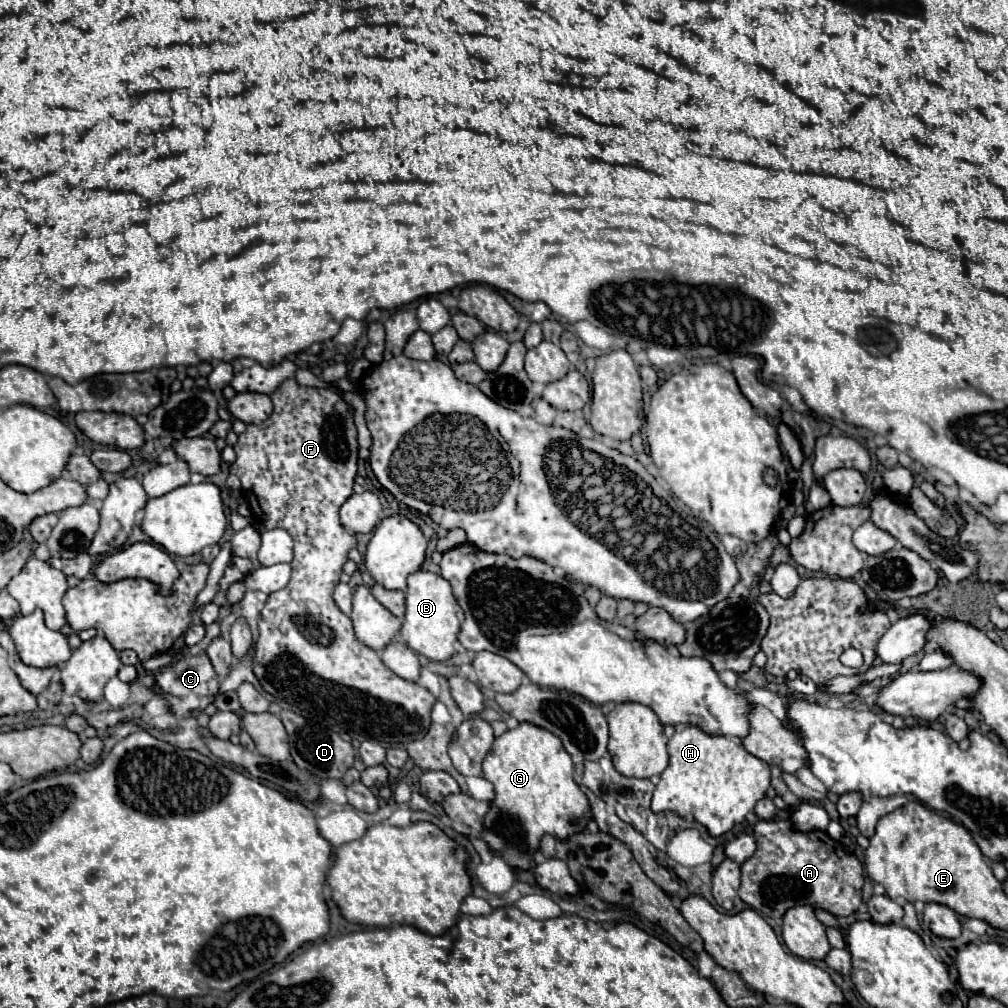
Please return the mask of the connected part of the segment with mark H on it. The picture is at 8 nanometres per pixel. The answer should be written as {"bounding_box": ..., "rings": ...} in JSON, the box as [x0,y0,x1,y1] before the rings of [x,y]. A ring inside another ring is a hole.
{"bounding_box":[650,726,770,836],"rings":[[[696,726],[676,728],[676,734],[668,740],[668,756],[670,760],[654,790],[650,810],[654,814],[676,812],[682,818],[692,816],[708,828],[710,836],[722,836],[734,824],[740,824],[770,786],[770,766],[750,756],[740,740],[710,736]]]}

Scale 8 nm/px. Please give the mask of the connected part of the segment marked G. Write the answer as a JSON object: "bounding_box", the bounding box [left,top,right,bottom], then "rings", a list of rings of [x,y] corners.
{"bounding_box":[480,724,592,870],"rings":[[[518,724],[518,728],[504,732],[500,738],[494,740],[494,748],[484,760],[482,776],[494,784],[496,796],[484,816],[480,840],[484,840],[486,846],[496,852],[496,856],[500,856],[512,870],[532,870],[536,866],[536,860],[528,854],[538,852],[544,834],[550,834],[558,840],[568,840],[572,834],[588,830],[592,822],[590,802],[580,786],[574,782],[572,774],[574,764],[568,752],[562,748],[562,742],[556,736],[550,736],[550,732],[542,732],[542,728],[534,728],[532,724]]]}

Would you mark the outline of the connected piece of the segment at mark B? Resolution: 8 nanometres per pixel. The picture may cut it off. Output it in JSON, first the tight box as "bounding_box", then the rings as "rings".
{"bounding_box":[400,570,464,662],"rings":[[[426,570],[414,572],[414,576],[408,578],[406,616],[400,634],[414,652],[426,656],[432,662],[442,662],[452,658],[456,654],[454,642],[458,638],[462,622],[464,622],[464,612],[458,606],[448,580],[442,580],[440,574],[432,574]]]}

